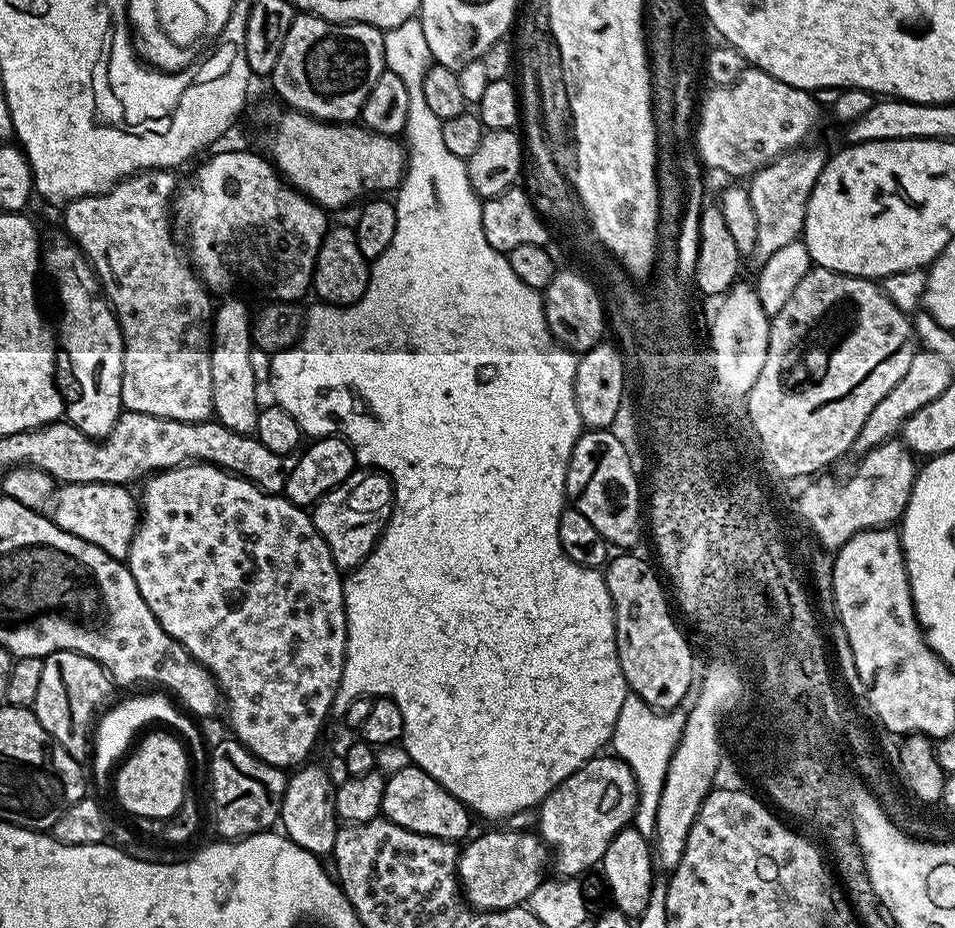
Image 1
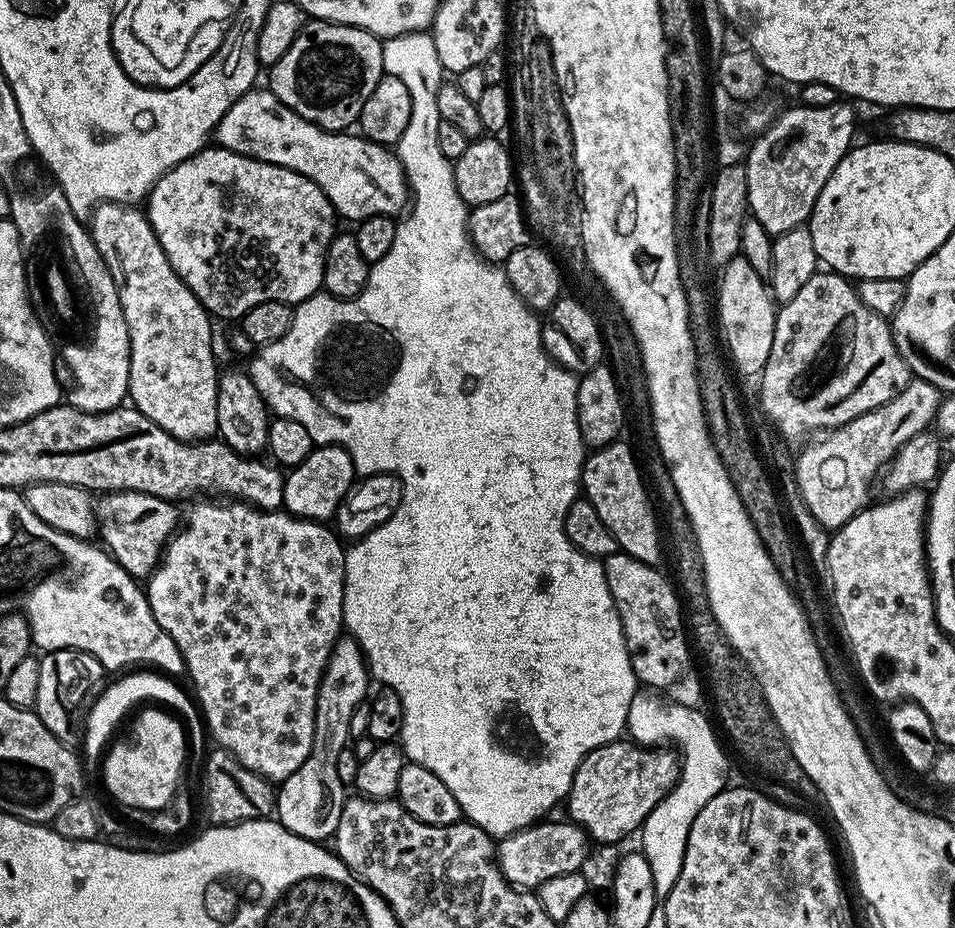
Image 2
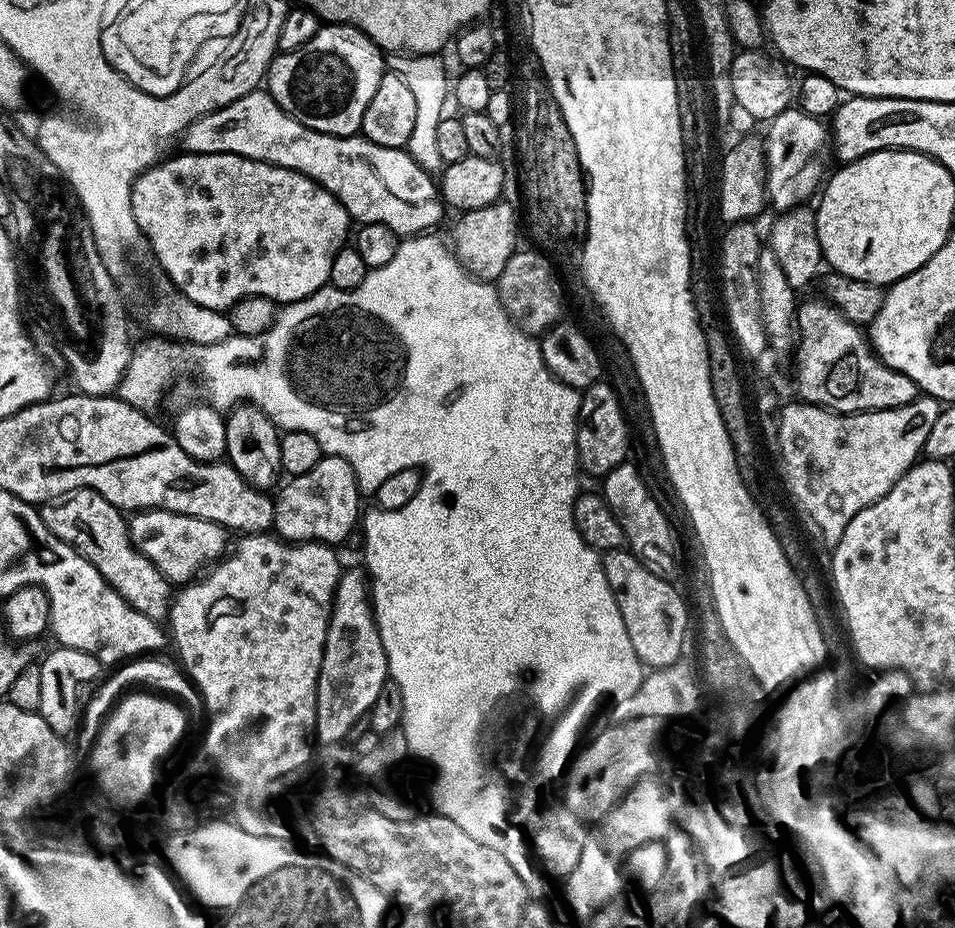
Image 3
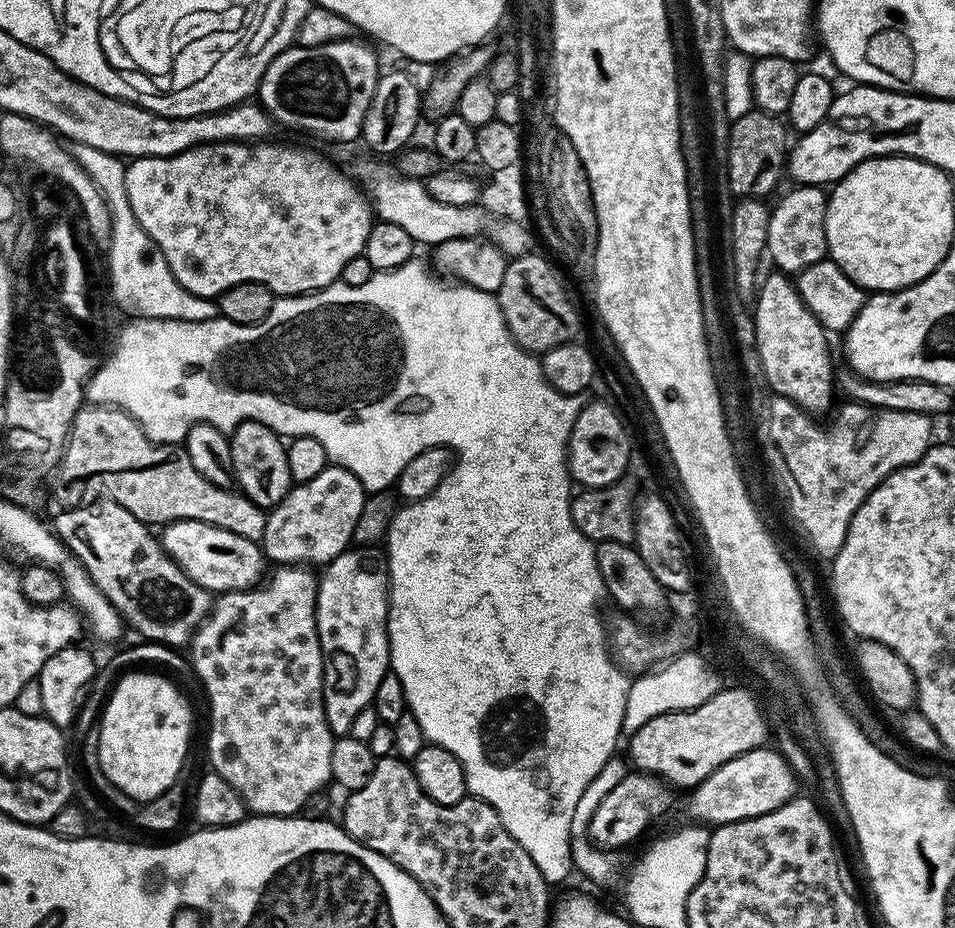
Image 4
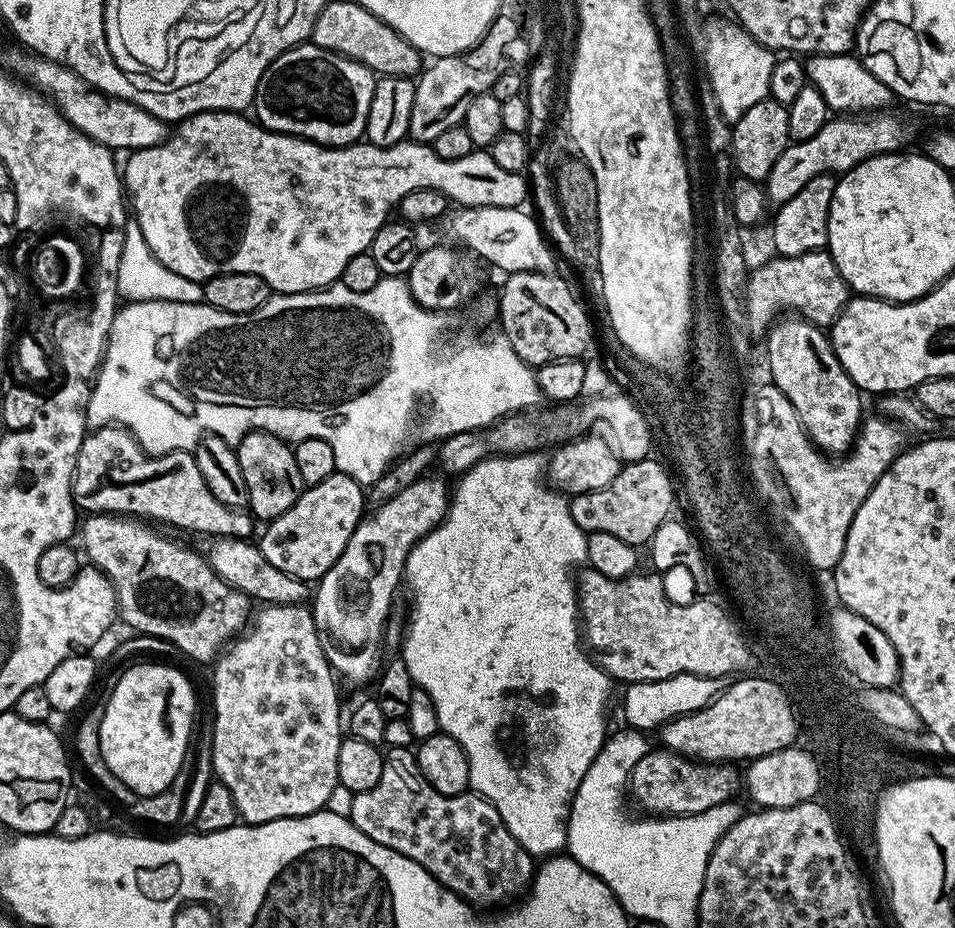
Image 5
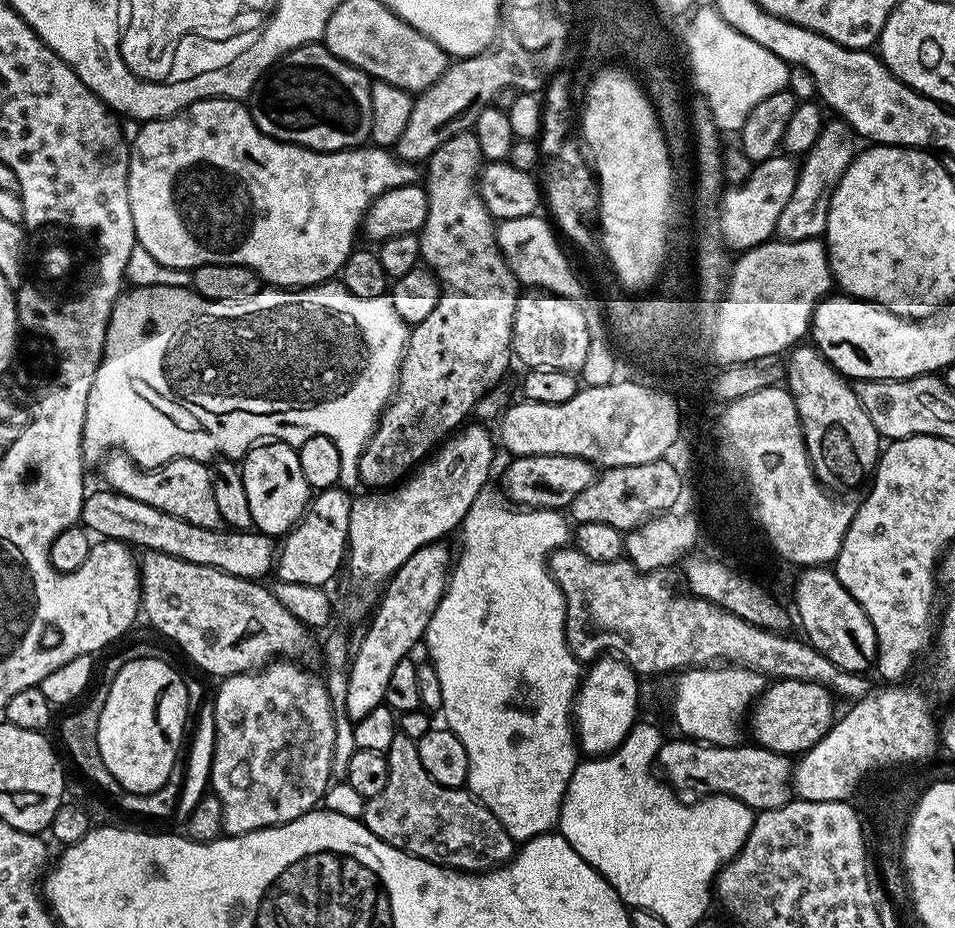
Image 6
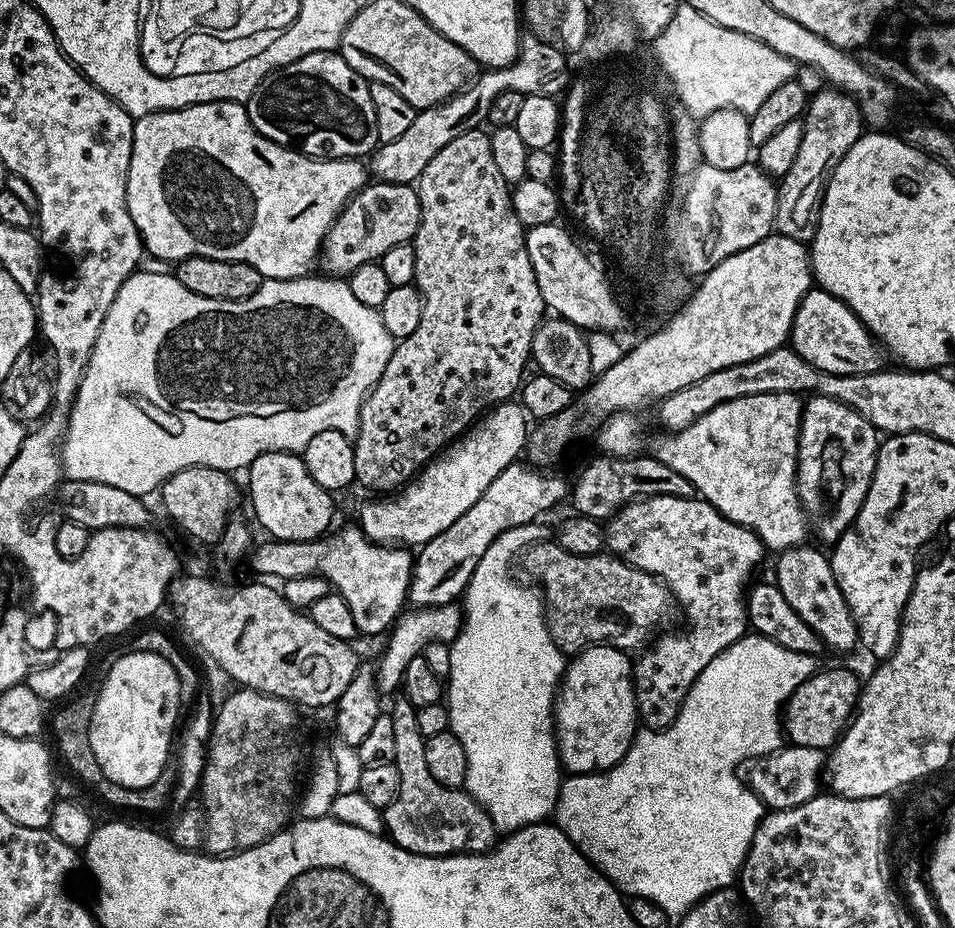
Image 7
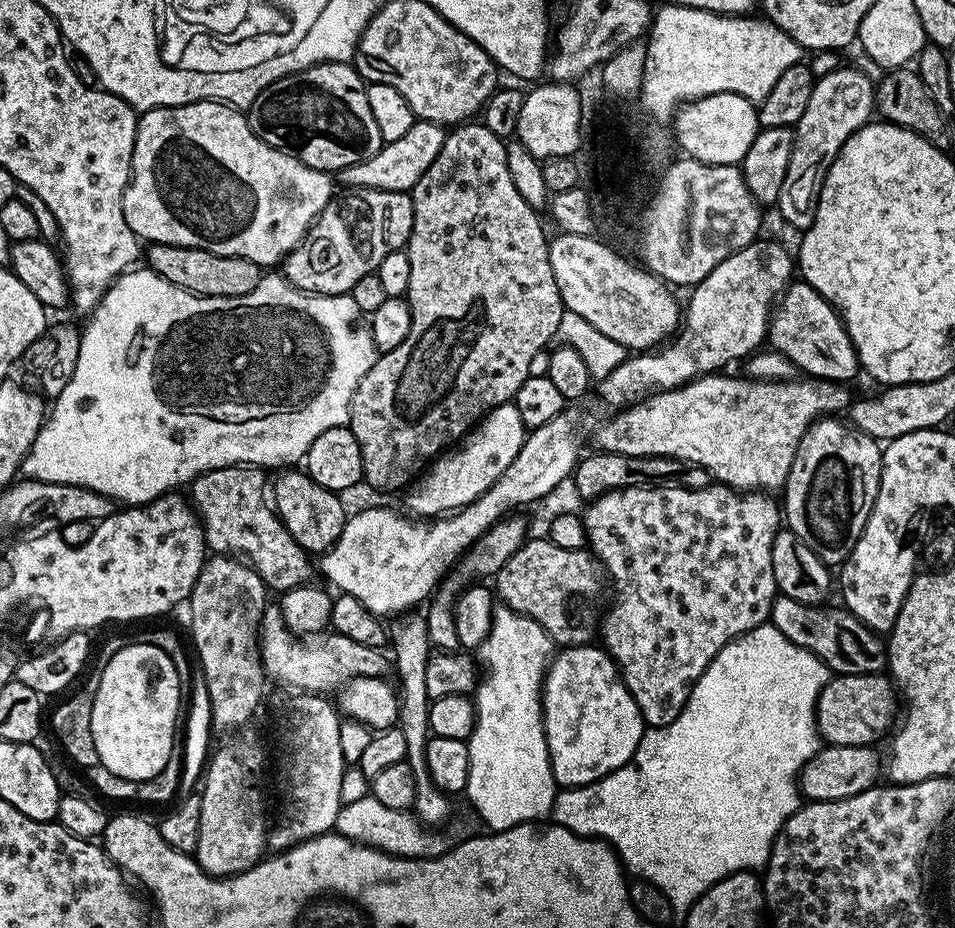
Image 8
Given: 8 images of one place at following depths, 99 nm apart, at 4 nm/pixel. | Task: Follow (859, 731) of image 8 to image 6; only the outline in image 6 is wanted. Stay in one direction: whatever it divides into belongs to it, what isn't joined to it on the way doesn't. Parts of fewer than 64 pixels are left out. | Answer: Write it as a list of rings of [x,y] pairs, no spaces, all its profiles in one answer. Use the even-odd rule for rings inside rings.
[[[777,679],[769,683],[750,709],[750,724],[755,743],[762,748],[769,748],[775,752],[785,754],[803,754],[811,750],[817,742],[832,729],[834,715],[832,716],[833,693],[824,684],[815,684],[813,681]]]

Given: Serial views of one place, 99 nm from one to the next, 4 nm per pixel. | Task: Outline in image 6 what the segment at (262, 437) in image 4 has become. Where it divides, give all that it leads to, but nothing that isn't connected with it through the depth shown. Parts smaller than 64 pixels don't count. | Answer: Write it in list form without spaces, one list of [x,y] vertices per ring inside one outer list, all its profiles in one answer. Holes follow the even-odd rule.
[[[261,442],[248,449],[239,466],[242,486],[246,486],[246,499],[250,502],[252,528],[265,536],[283,537],[304,517],[314,495],[306,482],[306,474],[302,474],[299,451],[291,444]]]

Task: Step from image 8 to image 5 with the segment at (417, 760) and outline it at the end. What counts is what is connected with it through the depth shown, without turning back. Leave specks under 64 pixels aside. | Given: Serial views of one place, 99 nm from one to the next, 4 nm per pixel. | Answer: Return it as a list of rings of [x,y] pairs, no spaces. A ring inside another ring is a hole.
[[[388,748],[384,752],[382,778],[378,778],[378,786],[362,793],[362,800],[364,808],[353,807],[350,819],[358,830],[362,830],[362,834],[366,834],[366,838],[374,838],[374,842],[418,862],[418,866],[436,877],[439,884],[473,906],[500,904],[520,891],[521,895],[532,883],[534,858],[520,847],[514,834],[506,830],[502,814],[498,814],[492,803],[483,798],[475,801],[476,808],[460,808],[466,802],[464,796],[438,794],[438,790],[422,778],[422,770],[418,770],[416,753],[412,748]]]

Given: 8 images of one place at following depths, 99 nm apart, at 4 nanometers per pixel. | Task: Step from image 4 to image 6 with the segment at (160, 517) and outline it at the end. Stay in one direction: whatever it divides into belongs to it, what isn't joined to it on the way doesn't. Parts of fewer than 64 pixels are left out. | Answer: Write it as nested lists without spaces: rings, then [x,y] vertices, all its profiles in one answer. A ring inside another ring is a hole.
[[[113,450],[104,457],[104,480],[111,491],[126,494],[126,498],[138,498],[138,502],[146,502],[158,510],[166,510],[166,514],[174,514],[174,518],[186,518],[186,522],[194,522],[194,526],[217,527],[221,523],[218,506],[214,502],[214,486],[209,465],[203,460],[191,460],[179,456],[176,460],[166,462],[161,468],[138,468],[127,454]]]

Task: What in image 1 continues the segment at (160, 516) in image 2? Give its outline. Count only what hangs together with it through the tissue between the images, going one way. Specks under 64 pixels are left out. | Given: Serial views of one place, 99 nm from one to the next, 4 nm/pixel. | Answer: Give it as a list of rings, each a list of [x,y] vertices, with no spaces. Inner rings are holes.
[[[61,483],[54,493],[50,504],[50,518],[66,534],[74,534],[102,550],[113,560],[127,561],[130,542],[134,538],[136,528],[140,525],[141,509],[135,495],[128,493],[129,489],[123,484],[66,484]]]

